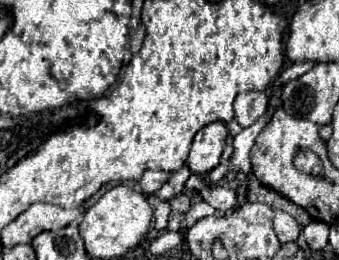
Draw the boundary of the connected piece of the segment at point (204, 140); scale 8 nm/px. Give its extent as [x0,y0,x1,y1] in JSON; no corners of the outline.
[186,122,228,174]

